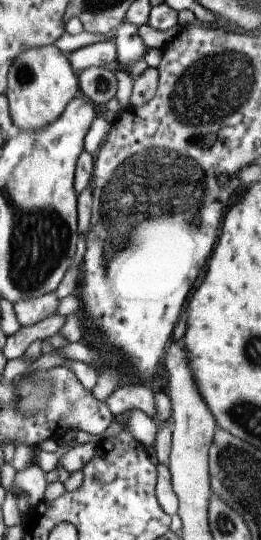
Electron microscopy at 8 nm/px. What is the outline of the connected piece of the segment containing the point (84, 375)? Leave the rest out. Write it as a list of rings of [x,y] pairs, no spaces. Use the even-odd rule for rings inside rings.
[[[54,351],[54,353],[46,353],[46,355],[40,355],[40,357],[38,357],[38,359],[36,359],[36,361],[34,361],[34,363],[32,363],[26,371],[24,371],[18,379],[28,377],[30,373],[36,373],[36,371],[54,369],[54,367],[58,367],[58,365],[70,367],[88,391],[92,391],[92,389],[98,385],[98,373],[96,373],[90,365],[84,365],[84,363],[80,363],[80,361],[68,361],[68,359],[60,357],[60,355],[58,355],[58,351]]]

